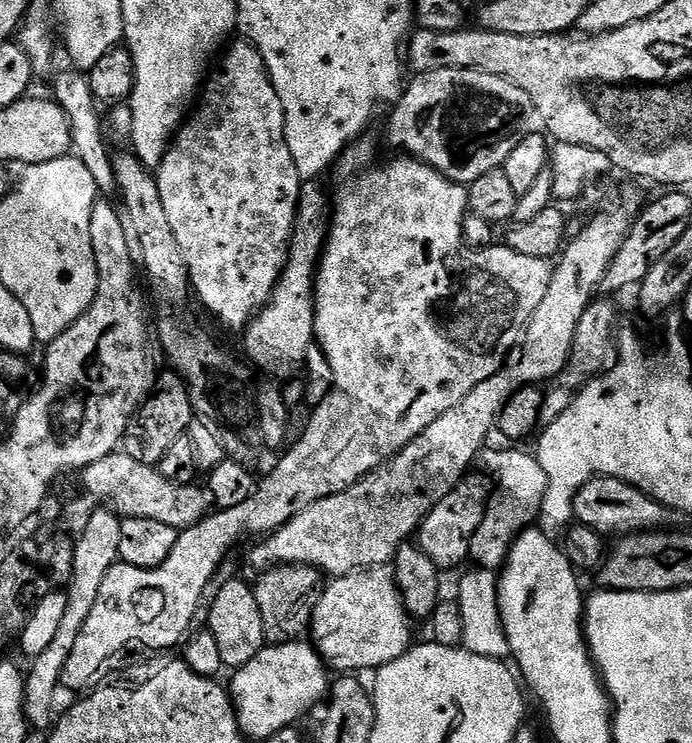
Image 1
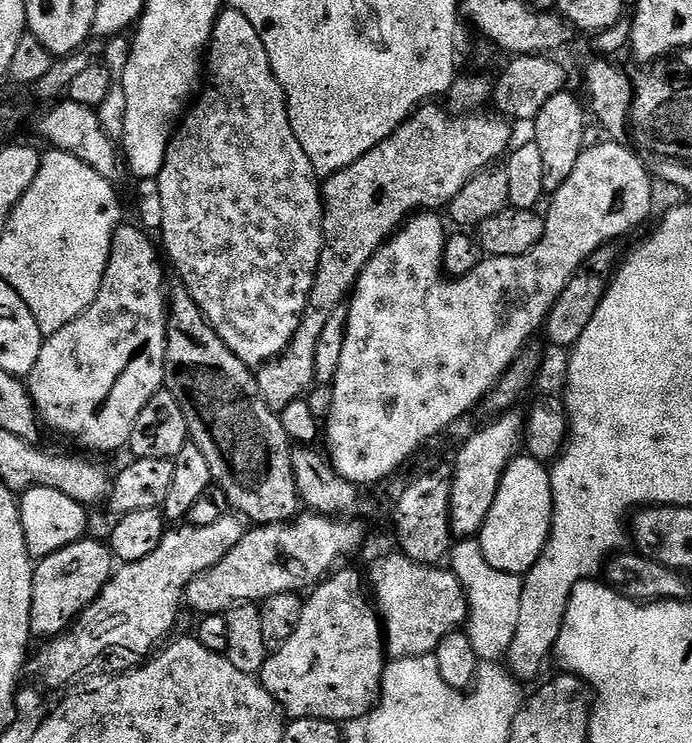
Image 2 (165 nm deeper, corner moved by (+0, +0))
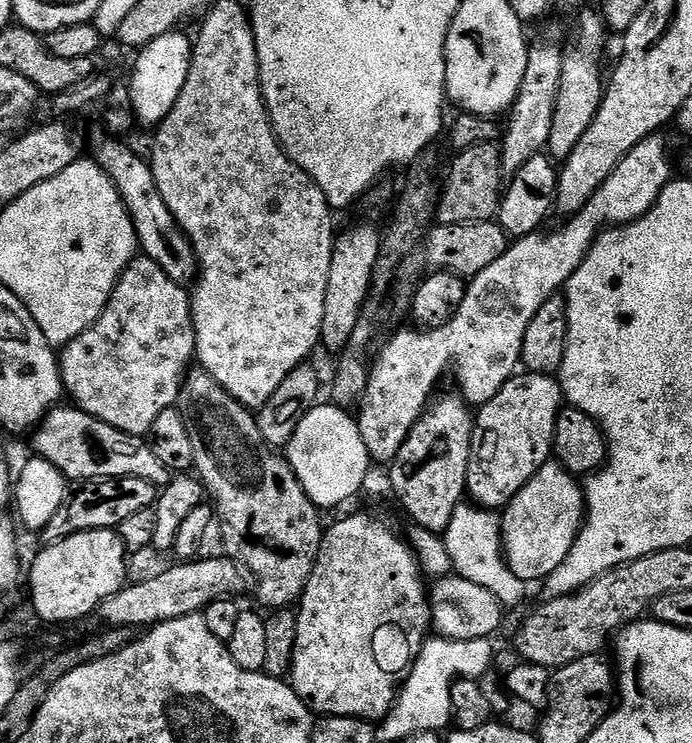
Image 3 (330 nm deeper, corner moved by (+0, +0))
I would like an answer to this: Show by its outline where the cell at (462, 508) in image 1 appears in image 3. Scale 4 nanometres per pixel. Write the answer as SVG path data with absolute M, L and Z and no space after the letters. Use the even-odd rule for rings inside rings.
M525 371L510 377L490 402L479 405L474 416L466 489L471 503L485 510L507 508L518 490L522 490L522 486L526 486L526 482L553 459L554 432L560 409L565 404L559 379Z

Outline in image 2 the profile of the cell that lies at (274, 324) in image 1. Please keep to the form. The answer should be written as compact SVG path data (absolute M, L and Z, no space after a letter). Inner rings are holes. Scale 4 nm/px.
M429 102L417 108L390 138L374 146L374 150L358 158L358 162L338 170L323 181L324 249L318 262L314 286L308 295L304 317L290 346L280 355L280 359L272 360L256 372L258 390L262 390L262 398L266 398L266 406L270 406L273 412L281 413L295 400L305 399L313 389L316 384L314 358L318 355L318 341L322 338L322 330L326 330L326 322L330 322L335 312L341 311L340 303L349 299L356 287L357 278L370 258L374 258L376 251L388 243L389 238L400 231L409 218L425 210L447 209L462 186L470 182L470 178L474 178L485 168L493 167L499 161L496 159L500 155L501 159L513 147L513 125L499 114L492 114L492 117L482 115L454 116L439 103Z

